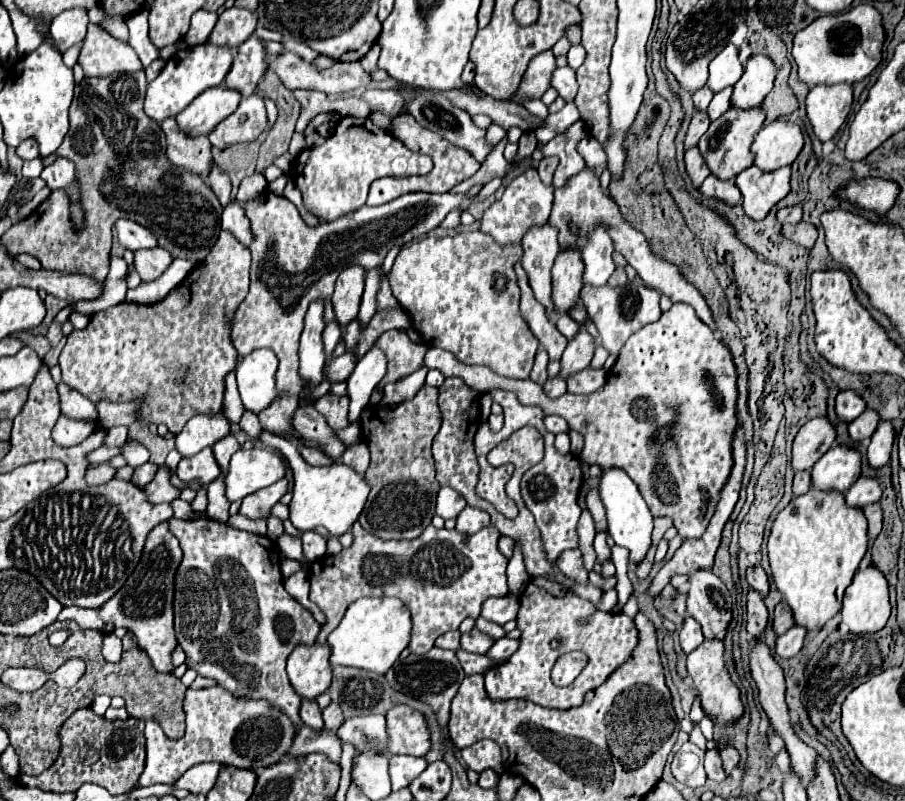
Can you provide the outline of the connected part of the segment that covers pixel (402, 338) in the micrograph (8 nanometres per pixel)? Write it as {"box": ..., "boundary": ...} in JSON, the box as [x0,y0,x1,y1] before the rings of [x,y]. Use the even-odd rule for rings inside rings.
{"box":[373,330,427,390],"boundary":[[[399,330],[383,332],[383,336],[379,336],[373,346],[383,350],[387,356],[387,374],[379,382],[379,390],[383,390],[383,386],[389,382],[397,382],[399,378],[413,374],[419,366],[423,366],[423,356],[427,354],[425,344],[411,342],[409,336]]]}

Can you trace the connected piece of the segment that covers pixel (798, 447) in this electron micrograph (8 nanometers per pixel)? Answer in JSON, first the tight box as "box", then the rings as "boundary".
{"box":[791,418,835,472],"boundary":[[[813,418],[801,426],[793,440],[791,466],[795,472],[811,470],[813,464],[831,448],[835,440],[835,428],[827,418]]]}

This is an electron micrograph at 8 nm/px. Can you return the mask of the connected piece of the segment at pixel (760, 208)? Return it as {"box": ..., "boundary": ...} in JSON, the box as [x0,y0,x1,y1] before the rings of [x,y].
{"box":[735,166,791,220],"boundary":[[[757,166],[743,170],[735,184],[743,194],[743,210],[753,220],[763,220],[769,210],[787,196],[789,192],[791,168],[783,166],[769,174],[761,172]]]}

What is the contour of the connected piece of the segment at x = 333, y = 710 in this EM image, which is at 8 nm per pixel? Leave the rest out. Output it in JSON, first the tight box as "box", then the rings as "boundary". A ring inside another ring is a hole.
{"box":[323,702,345,732],"boundary":[[[331,702],[331,704],[323,710],[323,720],[325,720],[325,728],[331,730],[331,732],[335,732],[335,730],[343,724],[345,718],[343,718],[343,714],[341,714],[341,708]]]}

